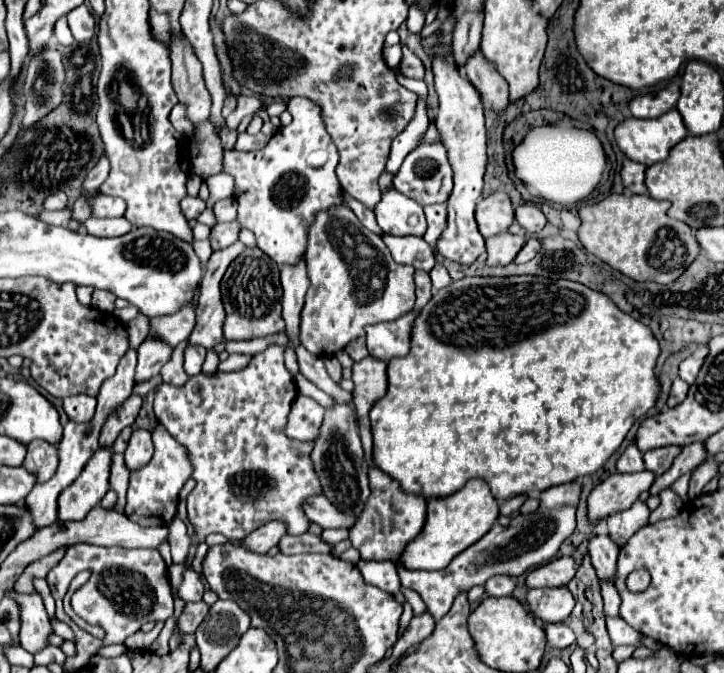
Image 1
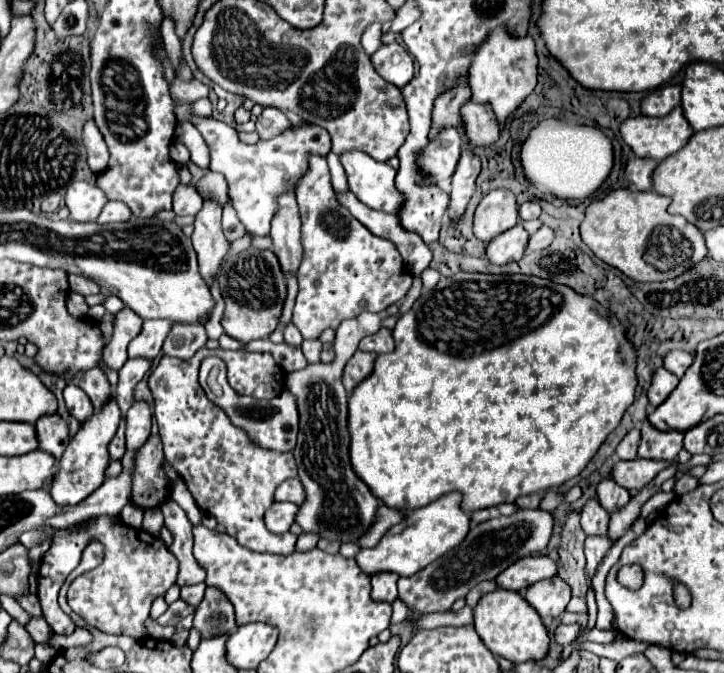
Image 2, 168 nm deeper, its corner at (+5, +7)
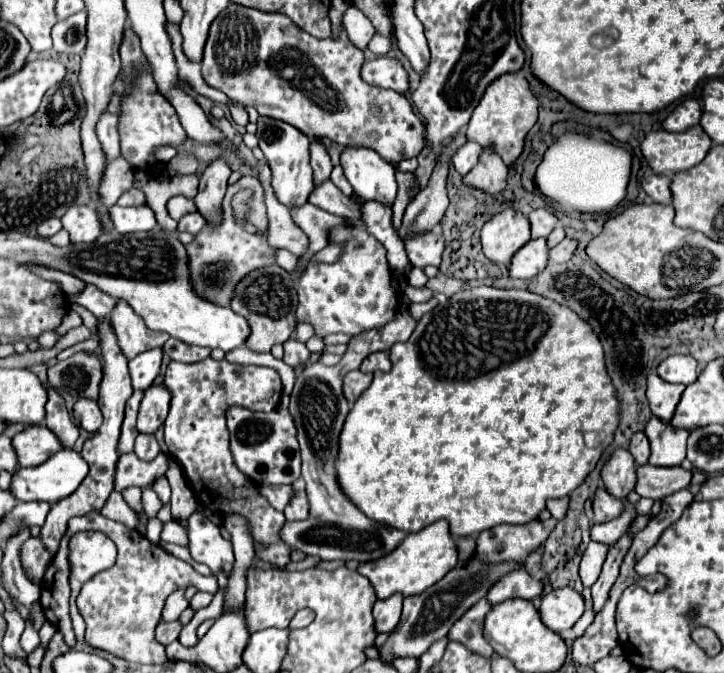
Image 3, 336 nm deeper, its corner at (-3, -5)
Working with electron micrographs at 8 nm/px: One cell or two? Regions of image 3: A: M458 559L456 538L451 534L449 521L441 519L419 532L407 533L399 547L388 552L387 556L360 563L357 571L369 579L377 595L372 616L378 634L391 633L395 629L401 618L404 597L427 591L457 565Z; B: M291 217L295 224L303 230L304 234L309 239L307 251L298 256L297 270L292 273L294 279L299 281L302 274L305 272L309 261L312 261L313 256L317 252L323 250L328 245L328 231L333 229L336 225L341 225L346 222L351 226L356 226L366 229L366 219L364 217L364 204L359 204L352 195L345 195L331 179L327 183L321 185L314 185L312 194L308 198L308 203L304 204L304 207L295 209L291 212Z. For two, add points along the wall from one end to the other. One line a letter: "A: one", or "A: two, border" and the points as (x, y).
A: two, border (403, 597), (396, 592), (385, 598), (377, 599)
B: two, border (308, 203), (313, 203), (345, 221)

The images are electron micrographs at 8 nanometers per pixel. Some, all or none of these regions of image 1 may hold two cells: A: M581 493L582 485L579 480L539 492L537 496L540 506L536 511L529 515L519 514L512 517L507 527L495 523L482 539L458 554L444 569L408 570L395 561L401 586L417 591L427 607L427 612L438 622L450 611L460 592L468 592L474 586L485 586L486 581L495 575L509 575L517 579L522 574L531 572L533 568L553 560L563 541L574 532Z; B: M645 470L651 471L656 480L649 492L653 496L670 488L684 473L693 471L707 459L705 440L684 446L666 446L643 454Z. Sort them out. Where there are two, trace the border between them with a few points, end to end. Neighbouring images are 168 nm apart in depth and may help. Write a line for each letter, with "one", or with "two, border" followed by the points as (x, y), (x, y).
A: one
B: two, border (681, 446), (671, 465), (664, 472), (656, 476)

